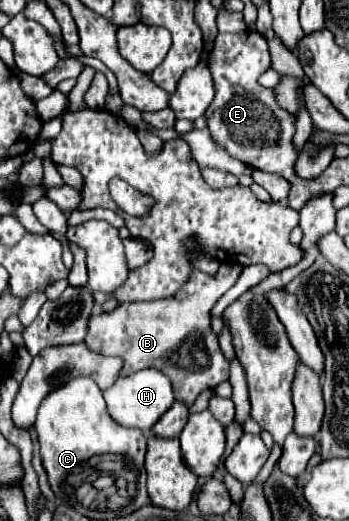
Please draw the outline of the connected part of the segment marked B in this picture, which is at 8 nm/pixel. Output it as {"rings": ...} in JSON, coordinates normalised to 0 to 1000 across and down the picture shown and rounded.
{"rings":[[[636,505],[619,532],[579,520],[550,524],[539,547],[527,547],[504,570],[350,582],[315,601],[264,605],[241,658],[275,678],[350,685],[355,704],[344,720],[372,720],[413,704],[447,704],[487,724],[504,770],[550,777],[579,750],[619,747],[625,735],[653,731],[659,704],[630,674],[625,643],[602,628],[602,593],[682,539],[688,524],[693,509]]]}

